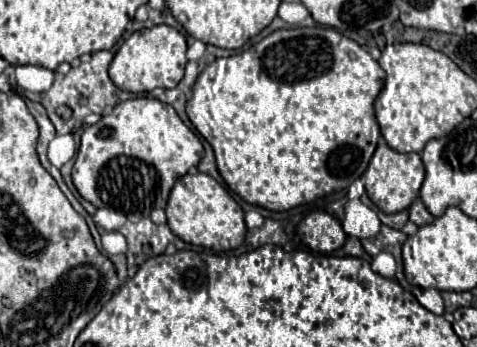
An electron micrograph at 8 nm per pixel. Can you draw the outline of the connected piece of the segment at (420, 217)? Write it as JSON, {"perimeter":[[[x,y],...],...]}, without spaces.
{"perimeter":[[[414,199],[414,203],[410,205],[408,213],[410,213],[410,221],[416,223],[416,225],[426,225],[426,223],[430,223],[430,221],[434,219],[434,217],[428,213],[428,209],[424,207],[424,203],[422,203],[420,199]]]}

